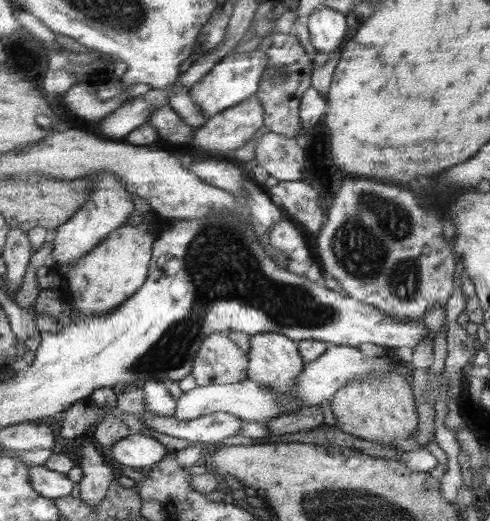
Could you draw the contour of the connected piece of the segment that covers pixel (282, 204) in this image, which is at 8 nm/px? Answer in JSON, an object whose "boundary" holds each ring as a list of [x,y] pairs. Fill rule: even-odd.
{"boundary":[[[303,181],[278,182],[265,189],[271,201],[301,230],[318,232],[326,223],[318,191]]]}

